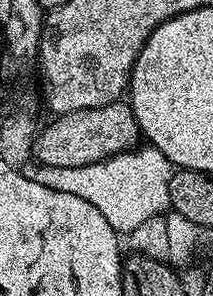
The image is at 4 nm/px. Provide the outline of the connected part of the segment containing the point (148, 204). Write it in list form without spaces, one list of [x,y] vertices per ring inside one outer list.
[[[148,145],[138,146],[132,151],[124,151],[123,154],[113,155],[111,158],[91,165],[76,166],[75,169],[43,166],[29,161],[29,164],[24,164],[21,170],[29,180],[39,181],[39,185],[47,185],[47,189],[59,189],[59,193],[71,193],[71,197],[83,197],[83,201],[95,205],[95,209],[99,209],[99,213],[103,213],[107,225],[111,225],[111,229],[118,233],[137,231],[144,223],[151,222],[156,215],[158,217],[164,216],[170,210],[171,177],[175,168],[161,150]]]

